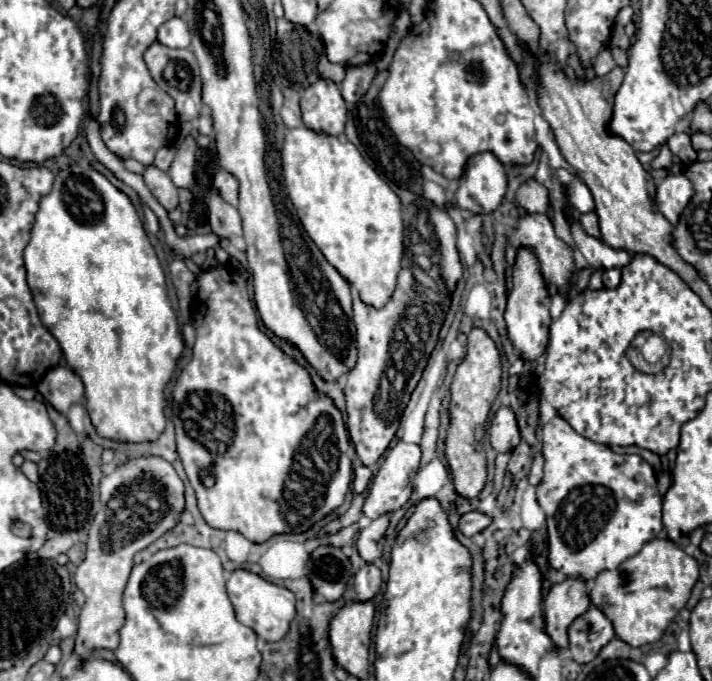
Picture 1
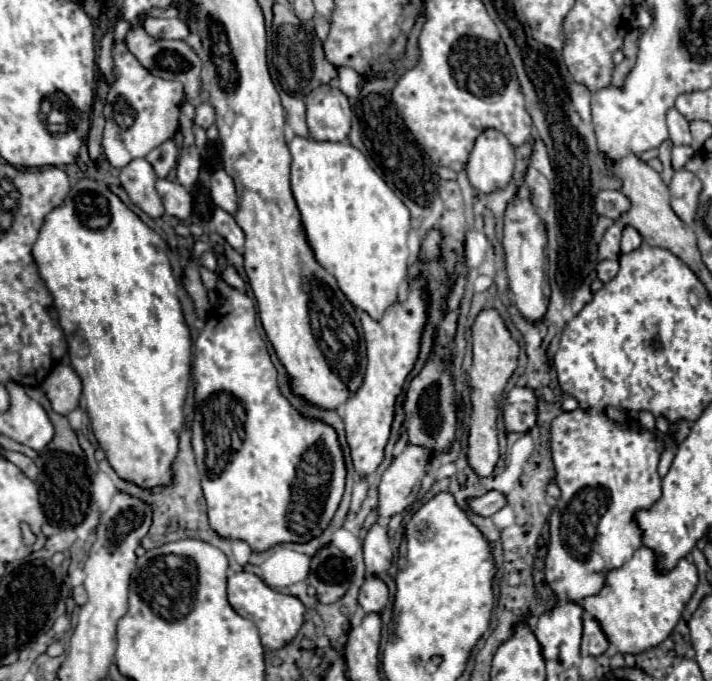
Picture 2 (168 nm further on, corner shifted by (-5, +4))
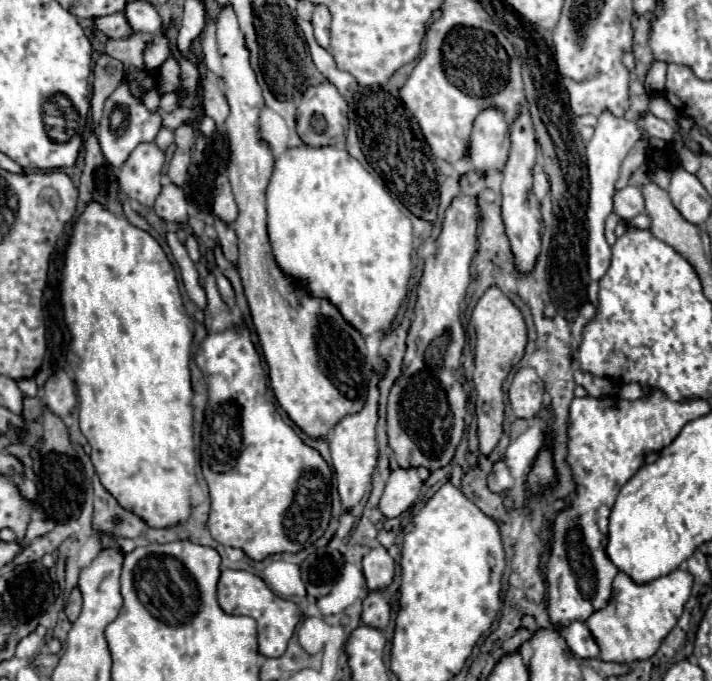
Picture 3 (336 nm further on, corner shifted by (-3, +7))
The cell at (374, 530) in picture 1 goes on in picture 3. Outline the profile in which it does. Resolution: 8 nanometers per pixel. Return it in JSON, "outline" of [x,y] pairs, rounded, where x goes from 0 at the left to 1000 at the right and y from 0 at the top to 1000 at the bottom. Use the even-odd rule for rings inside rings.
{"outline":[[[538,802],[521,805],[510,819],[510,843],[518,866],[538,866],[549,858],[555,843],[555,825]]]}

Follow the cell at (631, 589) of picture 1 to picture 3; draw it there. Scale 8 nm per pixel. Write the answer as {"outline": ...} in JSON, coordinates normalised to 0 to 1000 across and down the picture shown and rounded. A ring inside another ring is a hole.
{"outline":[[[956,834],[909,858],[895,858],[881,843],[869,840],[861,852],[861,872],[853,890],[836,896],[824,907],[824,919],[838,949],[844,952],[844,966],[878,975],[914,966],[926,952],[928,940],[951,916],[959,890],[968,881],[971,860],[973,860],[971,843]]]}

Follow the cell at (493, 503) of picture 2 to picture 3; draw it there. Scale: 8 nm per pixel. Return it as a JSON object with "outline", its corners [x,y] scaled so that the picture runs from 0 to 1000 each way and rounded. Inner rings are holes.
{"outline":[[[698,678],[692,684],[692,693],[687,696],[687,720],[704,725],[704,722],[712,722],[718,714],[721,714],[721,702],[718,702],[709,678]]]}

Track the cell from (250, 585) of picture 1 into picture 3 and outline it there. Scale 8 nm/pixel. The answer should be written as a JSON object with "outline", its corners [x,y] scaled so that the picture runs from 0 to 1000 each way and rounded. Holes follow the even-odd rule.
{"outline":[[[313,834],[310,837],[310,849],[308,849],[308,860],[305,860],[305,878],[308,878],[308,890],[319,899],[319,902],[344,902],[361,910],[361,928],[364,928],[364,957],[369,963],[395,963],[414,928],[414,919],[423,910],[423,899],[420,890],[409,881],[392,878],[389,872],[383,872],[375,858],[344,837],[322,837]]]}

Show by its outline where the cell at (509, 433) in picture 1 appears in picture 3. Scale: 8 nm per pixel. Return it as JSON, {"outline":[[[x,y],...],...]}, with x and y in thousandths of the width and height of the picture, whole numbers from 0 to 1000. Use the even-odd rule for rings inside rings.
{"outline":[[[729,540],[715,570],[715,590],[721,608],[726,614],[749,614],[760,605],[763,584],[765,567],[754,546],[749,540]]]}

